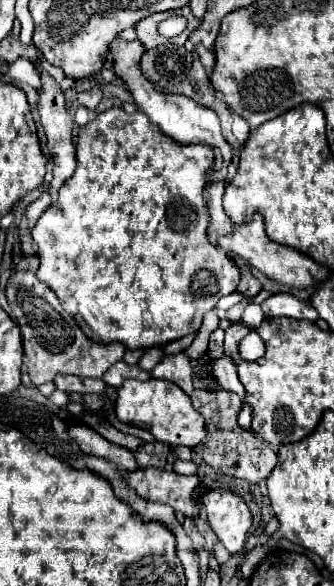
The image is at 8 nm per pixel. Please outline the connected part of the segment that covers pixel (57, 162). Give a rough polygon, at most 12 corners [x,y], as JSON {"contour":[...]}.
{"contour":[[34,62],[40,124],[48,138],[58,188],[76,170],[72,116],[60,84]]}

